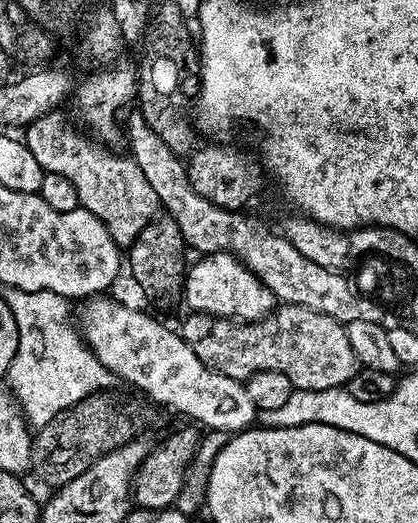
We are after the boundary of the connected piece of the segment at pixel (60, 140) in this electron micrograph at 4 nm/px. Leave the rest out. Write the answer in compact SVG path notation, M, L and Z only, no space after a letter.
M60 109L53 110L41 119L34 120L26 127L22 138L30 153L38 157L38 165L42 165L47 173L66 177L70 185L78 189L80 206L94 213L94 217L106 225L106 231L110 237L114 237L116 244L121 249L127 249L132 246L138 233L142 233L144 226L161 214L158 193L154 193L154 185L146 181L142 169L138 169L131 157L127 154L115 155L112 152L115 150L85 133L62 112Z

